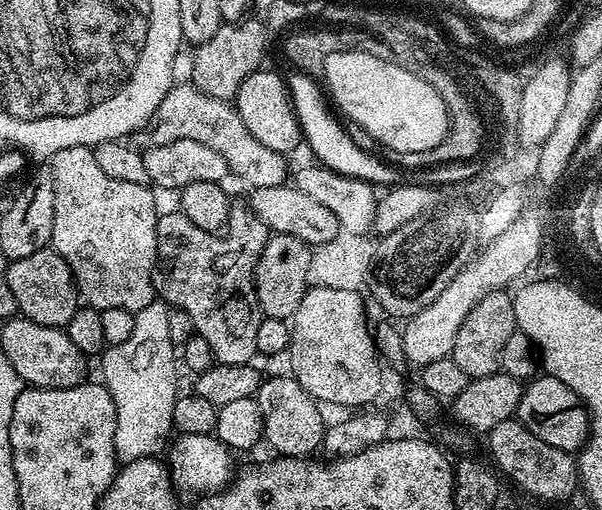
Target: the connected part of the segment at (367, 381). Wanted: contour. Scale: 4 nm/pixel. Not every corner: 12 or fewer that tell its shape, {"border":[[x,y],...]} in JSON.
{"border":[[307,288],[288,358],[315,401],[366,407],[383,362],[357,292]]}

